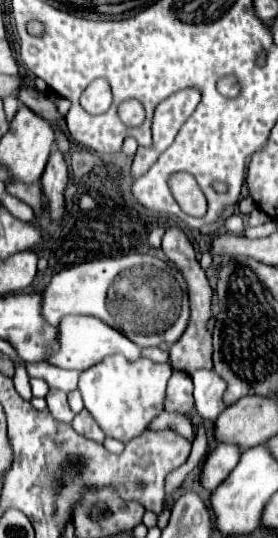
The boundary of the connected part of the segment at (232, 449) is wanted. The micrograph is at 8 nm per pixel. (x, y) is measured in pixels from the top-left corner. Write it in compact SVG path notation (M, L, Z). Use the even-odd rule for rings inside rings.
M219 443L207 457L203 463L203 469L199 473L199 483L207 489L207 491L215 491L219 483L223 483L223 479L235 469L237 461L241 457L241 451L235 445L225 445Z

